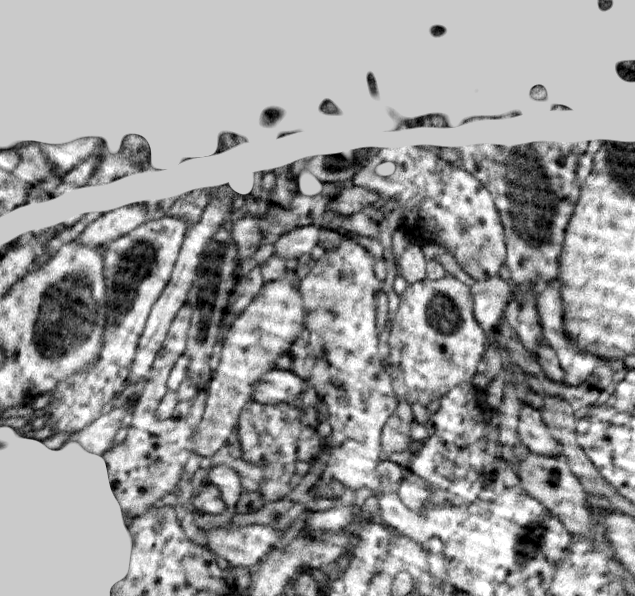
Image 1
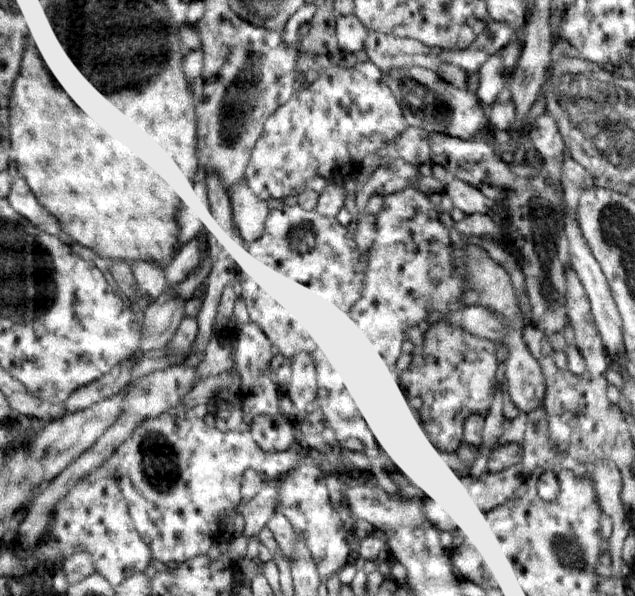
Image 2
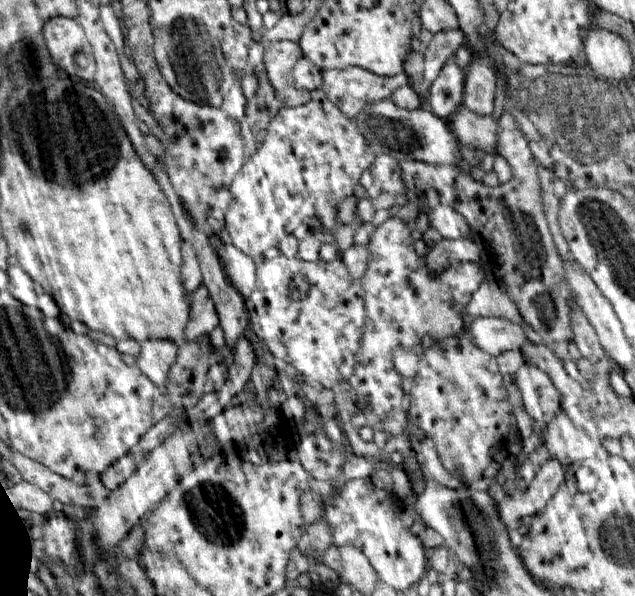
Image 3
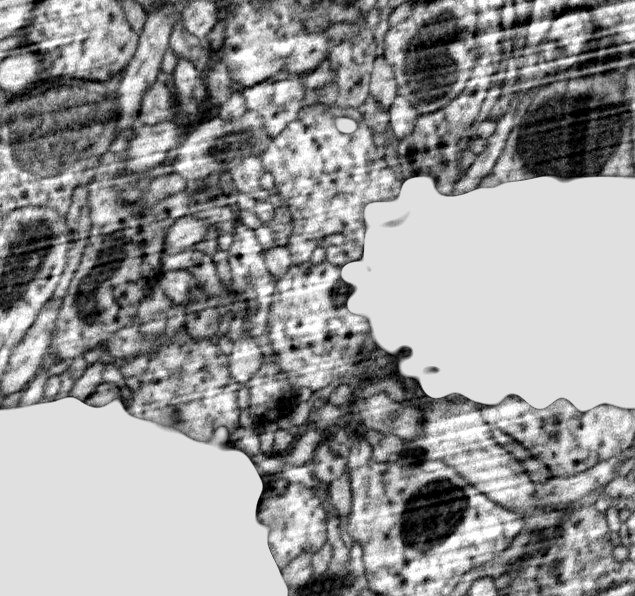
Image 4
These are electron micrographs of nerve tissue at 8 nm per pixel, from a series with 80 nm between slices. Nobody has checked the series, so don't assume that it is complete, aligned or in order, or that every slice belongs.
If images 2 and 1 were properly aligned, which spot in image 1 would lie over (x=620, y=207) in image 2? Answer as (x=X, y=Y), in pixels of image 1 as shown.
(x=132, y=241)

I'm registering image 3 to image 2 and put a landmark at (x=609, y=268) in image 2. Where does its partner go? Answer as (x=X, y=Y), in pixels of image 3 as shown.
(x=587, y=263)

